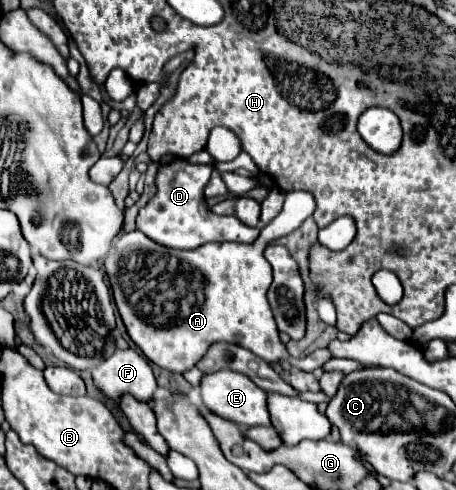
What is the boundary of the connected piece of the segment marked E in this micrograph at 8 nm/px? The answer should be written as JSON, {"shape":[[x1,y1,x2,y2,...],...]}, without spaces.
{"shape":[[218,370,214,374,204,374,200,380,200,388,202,388,202,402,210,412,214,412,226,420,232,420,240,426,270,424,268,406,266,406,268,394,262,388,258,388,254,382,250,382,250,378,246,378,244,374,238,374,232,370]]}

